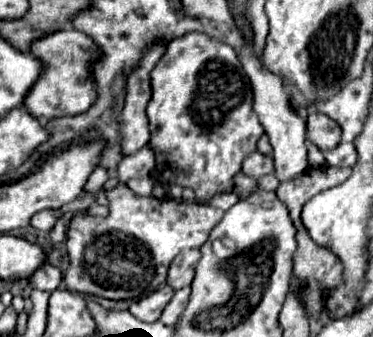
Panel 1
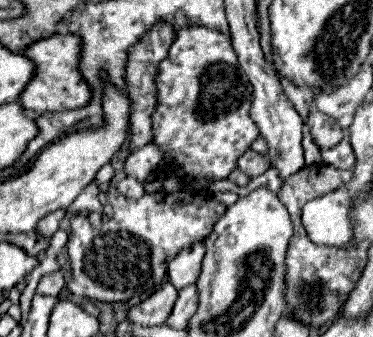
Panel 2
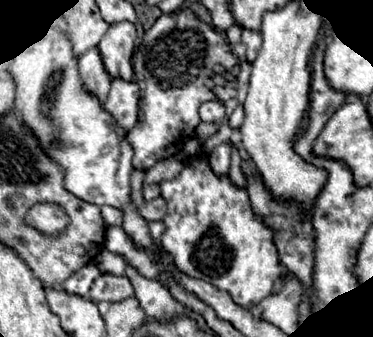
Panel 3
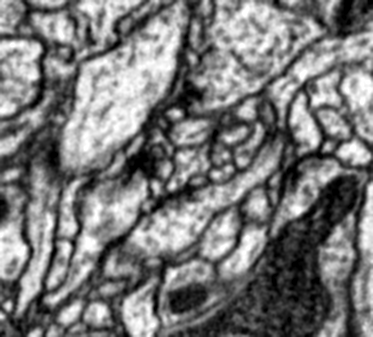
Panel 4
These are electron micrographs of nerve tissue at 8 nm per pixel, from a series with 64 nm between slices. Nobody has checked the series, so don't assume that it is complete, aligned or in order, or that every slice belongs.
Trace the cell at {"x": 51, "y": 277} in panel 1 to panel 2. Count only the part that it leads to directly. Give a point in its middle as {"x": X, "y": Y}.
{"x": 51, "y": 284}

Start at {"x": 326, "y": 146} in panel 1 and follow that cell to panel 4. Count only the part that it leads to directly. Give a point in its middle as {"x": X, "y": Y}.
{"x": 339, "y": 128}

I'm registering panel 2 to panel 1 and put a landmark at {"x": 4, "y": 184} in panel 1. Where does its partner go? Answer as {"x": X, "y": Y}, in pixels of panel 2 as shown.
{"x": 7, "y": 183}

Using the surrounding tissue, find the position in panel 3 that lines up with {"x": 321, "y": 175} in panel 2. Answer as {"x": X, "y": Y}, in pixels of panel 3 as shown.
{"x": 81, "y": 251}

